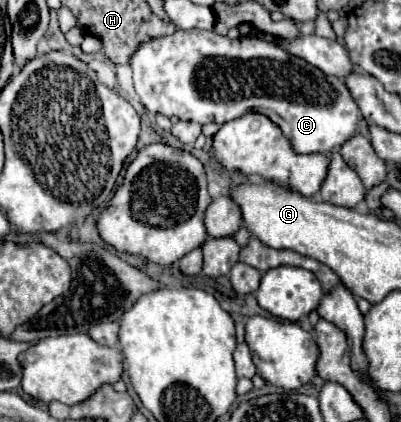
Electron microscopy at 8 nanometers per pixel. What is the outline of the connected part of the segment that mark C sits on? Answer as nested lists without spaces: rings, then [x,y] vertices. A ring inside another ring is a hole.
[[[178,29],[172,35],[140,43],[130,57],[130,67],[134,71],[134,89],[138,99],[152,115],[162,113],[166,117],[178,117],[200,125],[222,125],[246,115],[248,111],[264,113],[284,131],[296,153],[332,153],[356,133],[360,109],[352,101],[342,79],[326,75],[304,59],[284,53],[284,49],[276,43],[268,43],[254,35],[232,41],[214,31]]]

